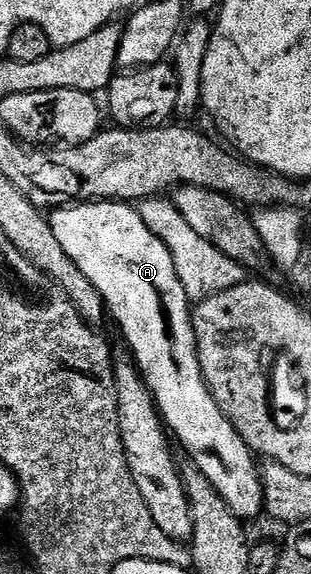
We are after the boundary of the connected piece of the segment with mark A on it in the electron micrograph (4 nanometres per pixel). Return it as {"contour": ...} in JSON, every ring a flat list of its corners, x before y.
{"contour":[[115,199,111,201,86,201,83,203,73,203,63,207,57,207,51,210,50,220,52,223,52,230,54,236,58,238,58,243,62,243,62,251,66,251,66,255,70,255,70,259,74,259,74,263,78,267,78,271,82,271,82,275,86,275,86,279,90,279,90,283,94,283,96,290,102,295,107,312,116,320,116,325,120,328,120,333,124,336,126,344,132,348,130,352,131,360,134,362,137,369,140,370,141,377,144,378,146,387,152,393,152,400,156,403,156,409,160,413,160,420,166,426,167,432,174,438,178,444,184,448,184,453,189,457,191,464,194,468,200,472,204,478,208,481,212,489,220,496,224,505,232,512,233,517,237,519,245,519,244,517,256,517,259,513,262,513,263,494,259,487,259,478,256,472,256,465,252,463,254,460,254,454,251,449,248,448,247,443,240,438,237,431,222,415,217,404,214,403,212,396,208,391,208,385,204,382,204,377,201,375,199,361,196,355,195,337,192,331,192,321,190,314,190,302,186,291,182,287,182,283,178,279,178,275,174,271,173,260,170,259,170,253,166,251,166,245,162,243,160,239,144,223,142,223,142,217,137,208,134,208,131,204,117,201]]}

